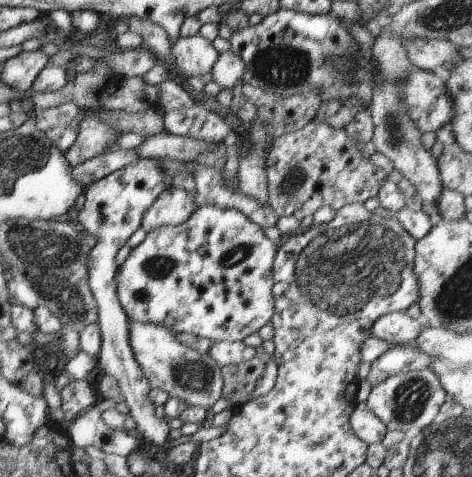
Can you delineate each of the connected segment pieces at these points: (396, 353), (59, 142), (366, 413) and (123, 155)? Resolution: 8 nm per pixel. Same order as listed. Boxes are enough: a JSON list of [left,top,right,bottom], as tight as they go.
[[366,343,431,386],[34,102,85,154],[349,402,386,445],[71,150,138,187]]

